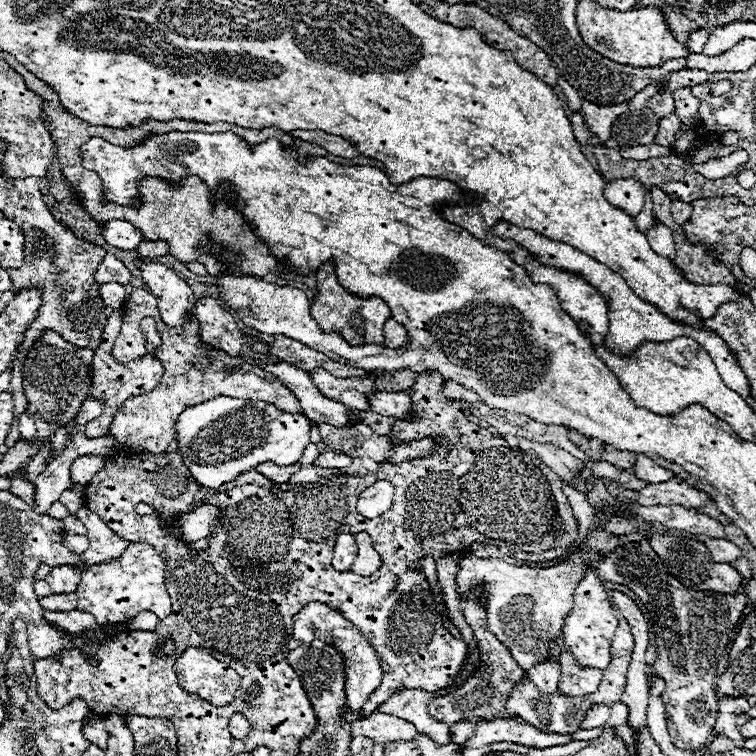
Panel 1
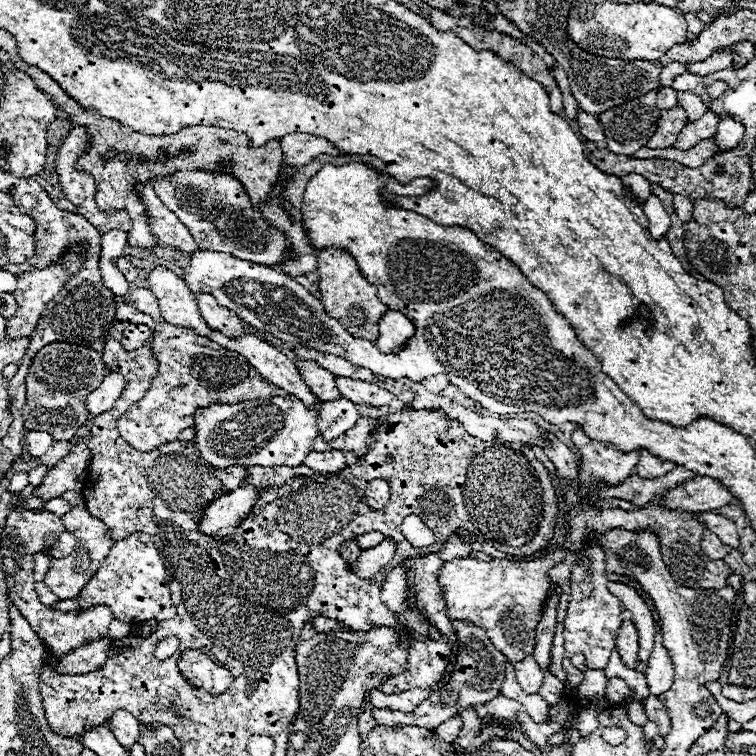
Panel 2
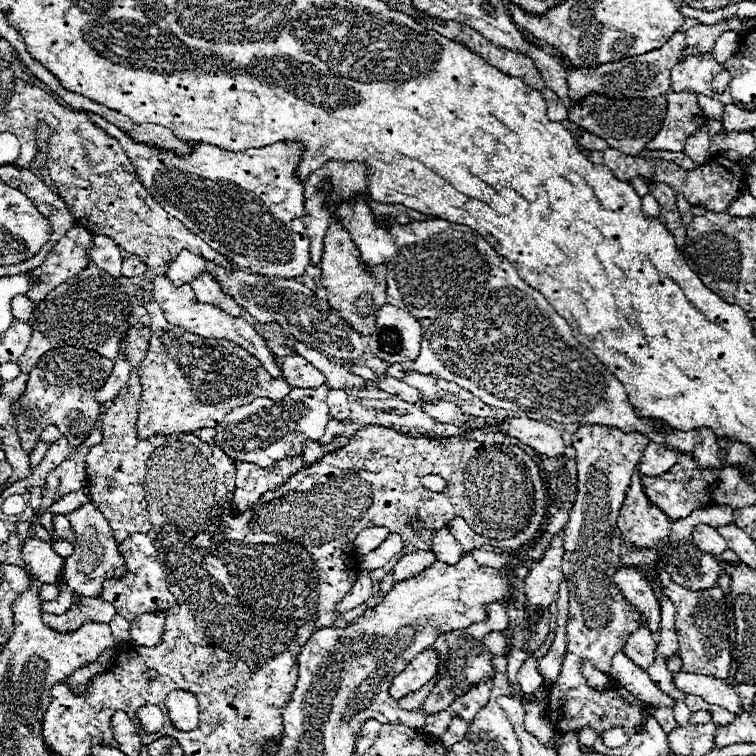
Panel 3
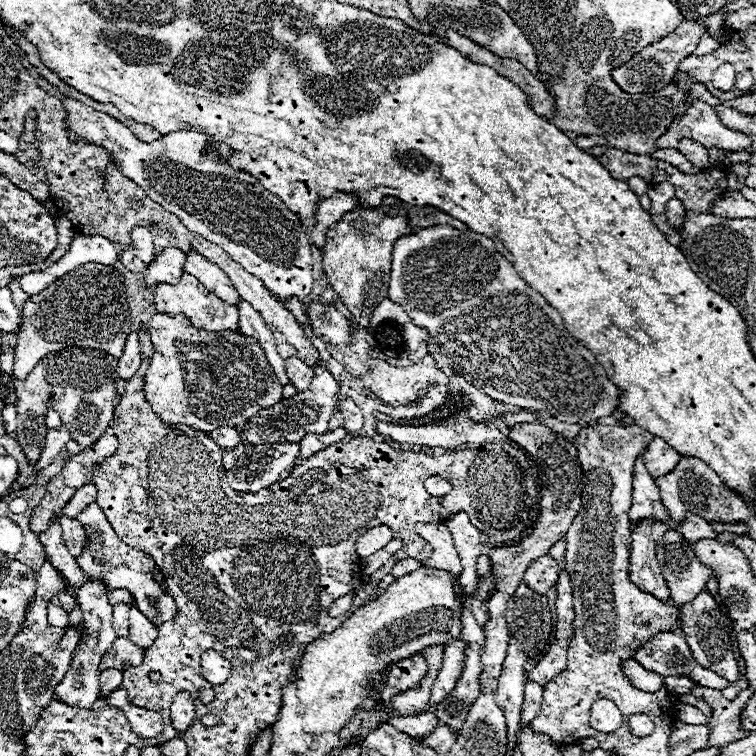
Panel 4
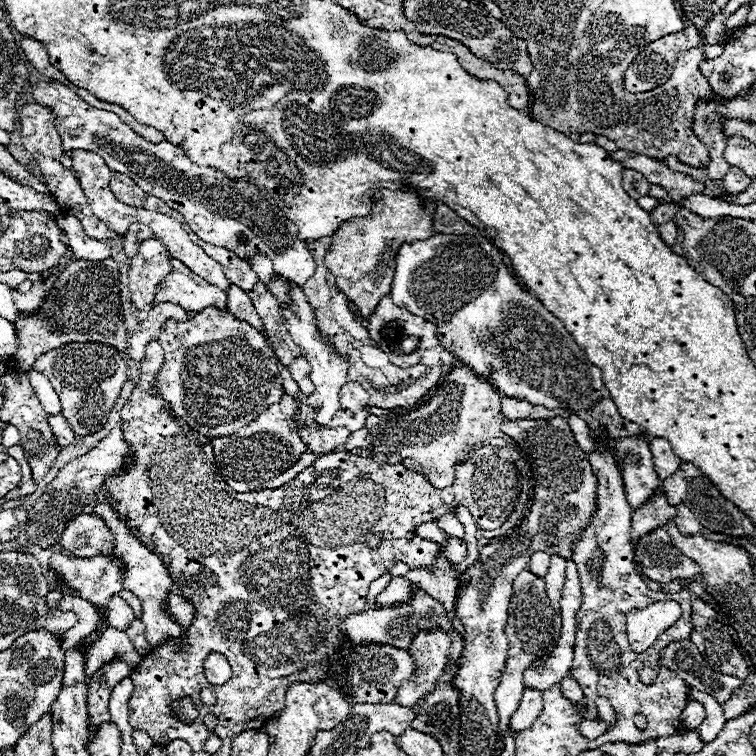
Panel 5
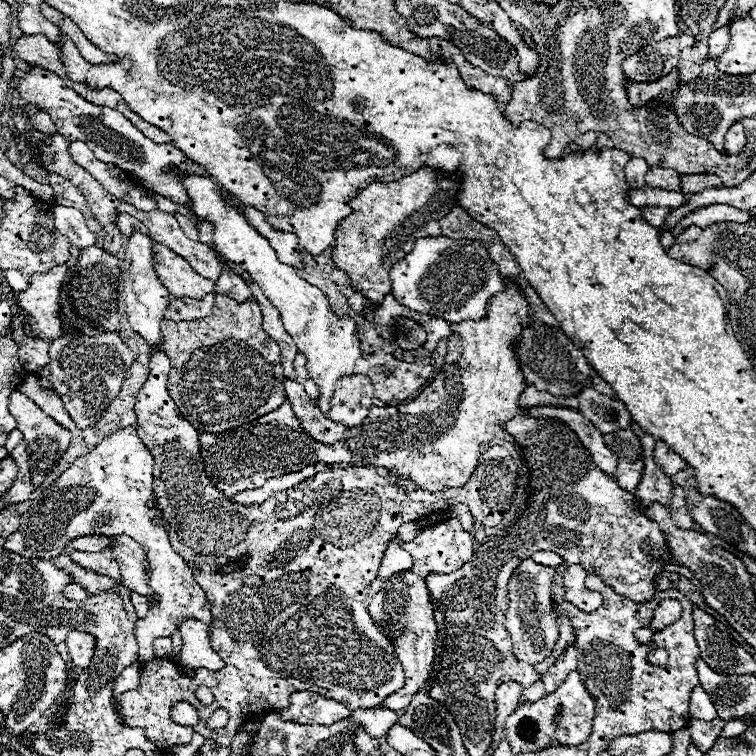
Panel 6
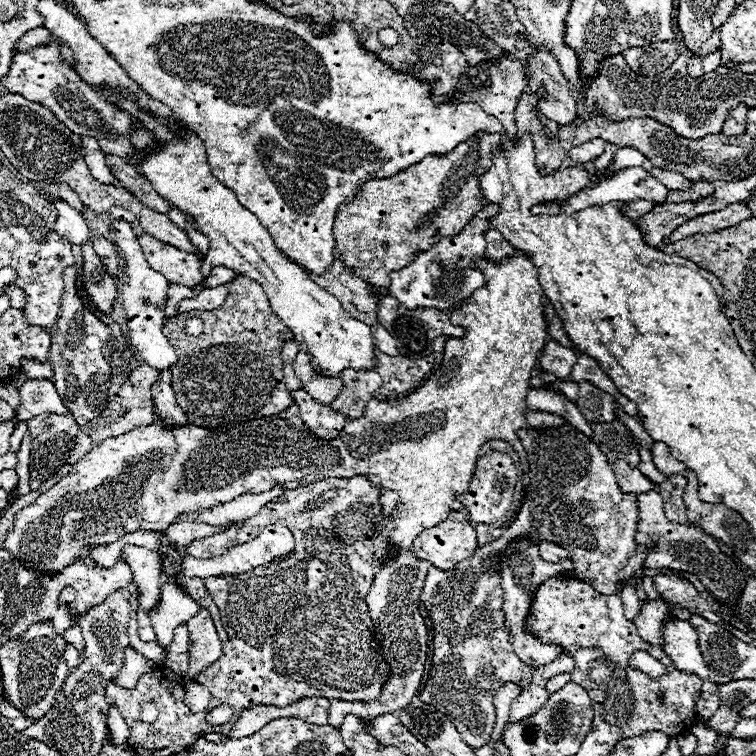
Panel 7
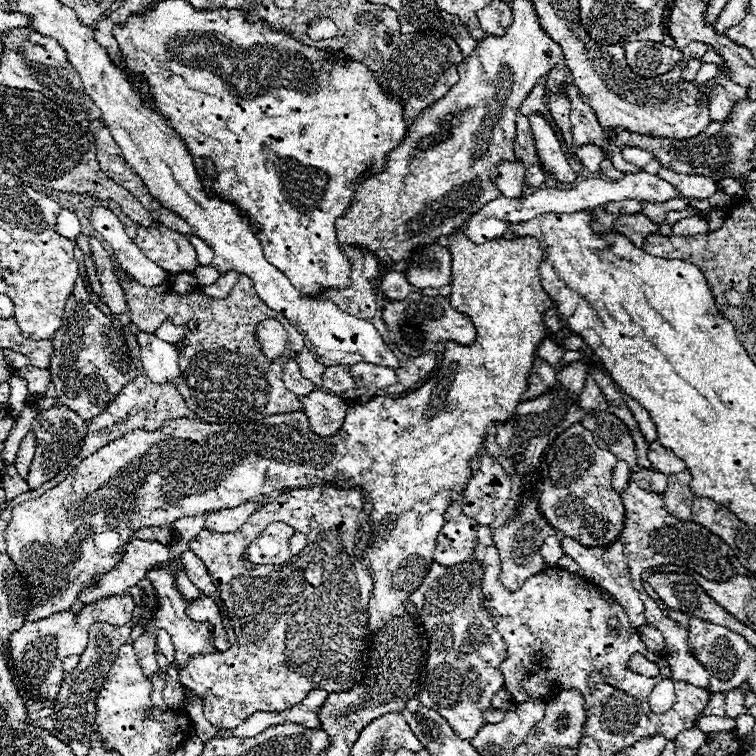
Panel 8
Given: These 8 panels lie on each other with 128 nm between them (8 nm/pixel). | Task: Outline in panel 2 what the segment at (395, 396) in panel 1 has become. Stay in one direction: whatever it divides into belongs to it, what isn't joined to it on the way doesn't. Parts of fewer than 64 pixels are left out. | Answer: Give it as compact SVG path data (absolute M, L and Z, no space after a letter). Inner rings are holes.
M336 376L336 386L342 396L352 400L354 404L366 404L366 406L388 406L394 400L394 394L388 390L382 390L370 382L364 380L352 380L344 376Z

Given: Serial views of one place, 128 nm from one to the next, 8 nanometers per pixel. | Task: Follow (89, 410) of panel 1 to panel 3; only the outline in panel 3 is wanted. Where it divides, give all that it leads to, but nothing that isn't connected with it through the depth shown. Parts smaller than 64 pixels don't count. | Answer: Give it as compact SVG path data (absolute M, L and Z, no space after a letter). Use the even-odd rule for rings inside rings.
M118 356L116 358L116 364L114 364L114 370L110 372L110 376L106 378L102 390L98 390L98 402L102 404L108 404L116 398L116 394L126 386L126 382L130 380L130 360L126 356Z

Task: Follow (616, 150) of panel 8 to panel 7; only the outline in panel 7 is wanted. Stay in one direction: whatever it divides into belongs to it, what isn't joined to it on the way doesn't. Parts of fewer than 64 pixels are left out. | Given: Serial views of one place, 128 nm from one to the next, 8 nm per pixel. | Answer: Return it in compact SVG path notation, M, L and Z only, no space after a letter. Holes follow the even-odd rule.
M538 50L528 58L530 88L542 96L538 110L560 124L572 124L580 118L572 86L560 70L558 60L548 50Z

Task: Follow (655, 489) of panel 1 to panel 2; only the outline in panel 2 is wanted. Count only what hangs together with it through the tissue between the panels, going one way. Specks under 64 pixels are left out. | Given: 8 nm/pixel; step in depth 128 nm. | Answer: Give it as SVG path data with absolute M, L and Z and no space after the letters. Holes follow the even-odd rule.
M696 476L690 482L670 490L666 494L668 510L688 510L688 512L708 512L732 504L736 498L722 486L720 480L708 476Z

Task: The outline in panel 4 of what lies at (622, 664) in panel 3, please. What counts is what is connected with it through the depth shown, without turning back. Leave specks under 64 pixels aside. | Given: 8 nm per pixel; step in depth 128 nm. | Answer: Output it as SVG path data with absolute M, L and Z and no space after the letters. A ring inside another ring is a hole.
M636 660L624 662L624 672L630 676L630 682L634 682L634 686L638 686L638 689L646 690L646 692L654 692L654 690L658 690L658 686L663 684L663 676L642 668Z

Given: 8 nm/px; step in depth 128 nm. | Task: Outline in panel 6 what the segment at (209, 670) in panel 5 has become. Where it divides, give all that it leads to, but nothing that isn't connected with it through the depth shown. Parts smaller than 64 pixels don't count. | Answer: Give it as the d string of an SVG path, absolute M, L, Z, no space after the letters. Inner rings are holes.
M122 428L112 436L104 438L86 456L74 460L72 466L60 478L56 478L54 484L50 484L36 500L32 500L30 508L20 516L18 530L6 540L6 548L14 554L22 554L24 558L50 560L54 556L60 556L70 544L70 540L80 536L126 534L134 538L146 550L150 588L154 590L148 616L138 620L134 628L140 662L148 662L156 656L168 658L168 654L172 652L170 636L180 626L178 630L182 634L184 646L178 664L184 670L220 670L224 662L214 652L210 644L210 630L206 626L212 620L210 602L206 600L204 590L194 582L190 564L174 552L166 526L160 524L156 516L150 516L150 512L156 510L152 494L152 476L154 456L136 434L136 428Z

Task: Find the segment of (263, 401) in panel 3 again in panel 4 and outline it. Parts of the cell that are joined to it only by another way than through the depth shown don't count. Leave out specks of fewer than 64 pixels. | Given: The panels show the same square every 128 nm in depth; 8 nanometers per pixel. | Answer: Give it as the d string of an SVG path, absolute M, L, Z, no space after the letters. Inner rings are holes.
M314 366L314 380L306 392L300 392L292 396L290 400L280 400L278 404L270 408L262 408L256 418L250 420L248 428L240 432L240 438L244 444L254 444L254 442L300 442L306 434L326 434L328 422L334 414L336 408L336 394L340 392L340 386L336 378L328 372L322 370L322 366Z

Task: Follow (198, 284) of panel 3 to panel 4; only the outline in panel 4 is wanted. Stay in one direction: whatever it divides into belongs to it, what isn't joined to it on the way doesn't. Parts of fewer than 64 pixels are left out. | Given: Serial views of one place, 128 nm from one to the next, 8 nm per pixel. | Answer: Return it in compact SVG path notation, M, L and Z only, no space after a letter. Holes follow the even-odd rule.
M194 248L190 252L186 252L184 270L188 274L194 274L210 292L216 292L218 296L222 296L224 302L232 302L232 306L236 306L240 302L240 296L232 288L232 284L230 284L228 276L224 274L224 270L220 266L212 264L210 260L206 260Z

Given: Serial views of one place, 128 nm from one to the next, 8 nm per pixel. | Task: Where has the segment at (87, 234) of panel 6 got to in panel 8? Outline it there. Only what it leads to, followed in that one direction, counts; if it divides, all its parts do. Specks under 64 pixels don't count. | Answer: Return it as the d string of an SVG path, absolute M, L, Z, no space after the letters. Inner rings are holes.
M62 210L62 212L58 214L58 218L56 218L56 228L54 228L54 230L56 230L58 234L70 238L70 240L78 238L78 234L82 232L80 220L78 220L76 214L72 214L70 210Z

